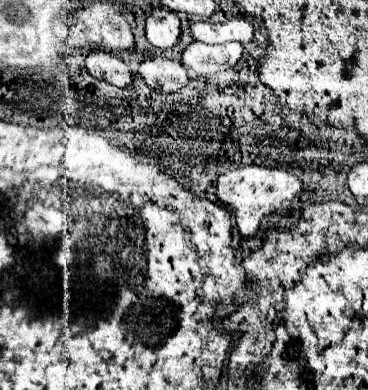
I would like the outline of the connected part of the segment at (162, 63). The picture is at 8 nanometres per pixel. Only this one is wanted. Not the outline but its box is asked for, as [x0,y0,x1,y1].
[138,56,190,94]

